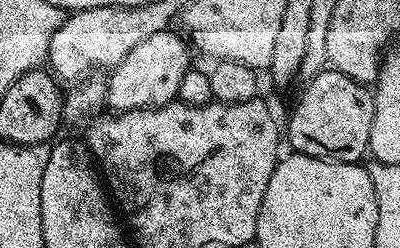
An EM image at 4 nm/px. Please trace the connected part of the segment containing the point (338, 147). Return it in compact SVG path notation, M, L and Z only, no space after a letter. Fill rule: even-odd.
M325 69L303 84L304 92L286 123L286 143L293 152L359 163L369 154L370 129L374 125L376 96L365 84L346 77L346 73Z

